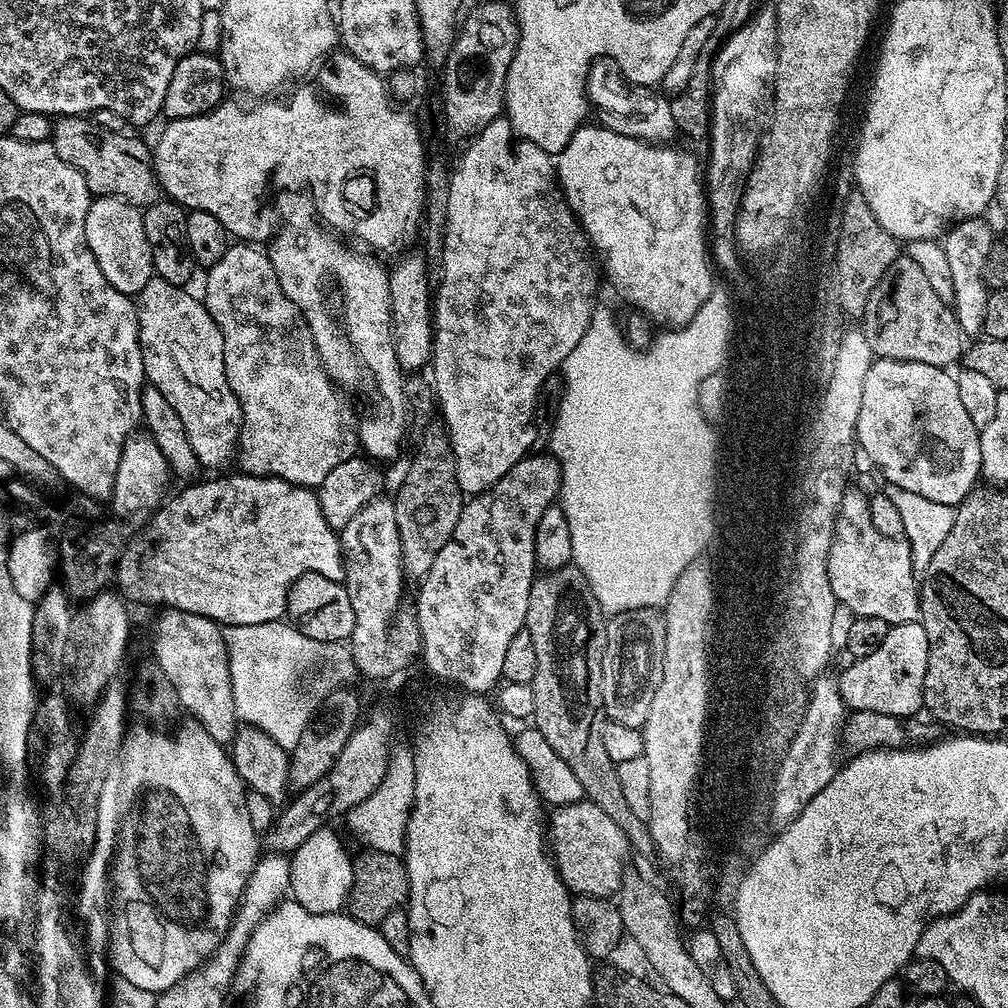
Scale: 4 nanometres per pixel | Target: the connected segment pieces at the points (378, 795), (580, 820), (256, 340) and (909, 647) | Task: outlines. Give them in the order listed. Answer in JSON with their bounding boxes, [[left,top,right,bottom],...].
[[346,747,414,856],[546,798,630,898],[202,243,358,490],[838,622,928,718]]

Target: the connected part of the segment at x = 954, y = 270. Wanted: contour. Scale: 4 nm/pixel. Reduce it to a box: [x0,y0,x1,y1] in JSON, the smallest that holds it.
[942,218,994,333]

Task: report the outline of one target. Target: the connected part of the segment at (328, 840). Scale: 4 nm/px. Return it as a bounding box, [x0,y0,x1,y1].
[290,826,354,914]

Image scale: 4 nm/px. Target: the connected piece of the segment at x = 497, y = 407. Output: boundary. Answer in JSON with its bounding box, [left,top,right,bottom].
[430,118,598,497]

